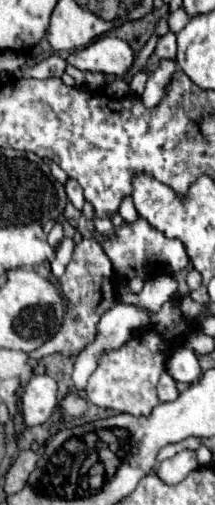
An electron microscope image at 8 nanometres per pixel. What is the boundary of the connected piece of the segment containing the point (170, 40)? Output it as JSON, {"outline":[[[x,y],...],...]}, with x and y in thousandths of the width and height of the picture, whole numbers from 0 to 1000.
{"outline":[[[781,63],[772,71],[753,71],[735,79],[735,91],[716,99],[744,115],[781,115],[781,119],[809,119],[819,115],[819,71],[800,63]]]}

